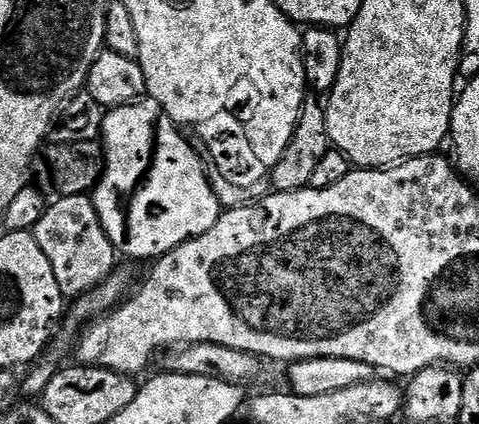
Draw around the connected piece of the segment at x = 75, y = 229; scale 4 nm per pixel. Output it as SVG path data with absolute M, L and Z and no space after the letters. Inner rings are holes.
M88 194L63 195L54 200L54 203L52 200L46 206L43 217L39 217L32 233L35 241L39 241L39 249L43 249L47 261L51 261L55 281L59 281L59 289L66 300L76 301L86 292L96 290L112 274L119 263L119 252L107 237Z

